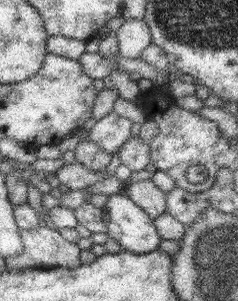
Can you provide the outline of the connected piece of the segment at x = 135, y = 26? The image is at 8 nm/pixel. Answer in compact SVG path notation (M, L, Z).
M129 18L117 32L119 52L129 59L137 59L152 44L152 35L144 20Z

